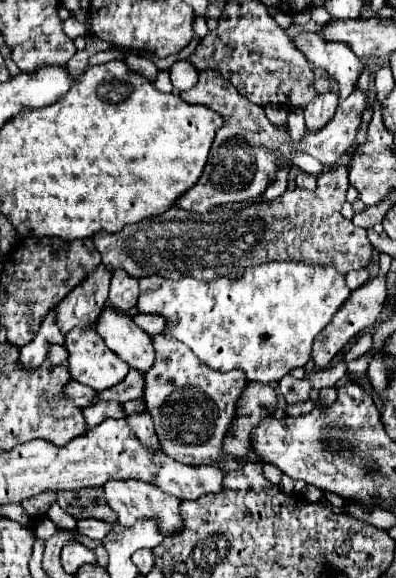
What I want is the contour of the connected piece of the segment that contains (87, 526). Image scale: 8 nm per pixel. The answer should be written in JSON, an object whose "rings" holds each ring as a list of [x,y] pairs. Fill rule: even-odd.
{"rings":[[[82,518],[82,520],[76,520],[76,530],[80,530],[80,534],[90,536],[94,540],[102,540],[104,534],[108,534],[108,530],[112,530],[112,526],[106,522],[94,520],[94,518]]]}

